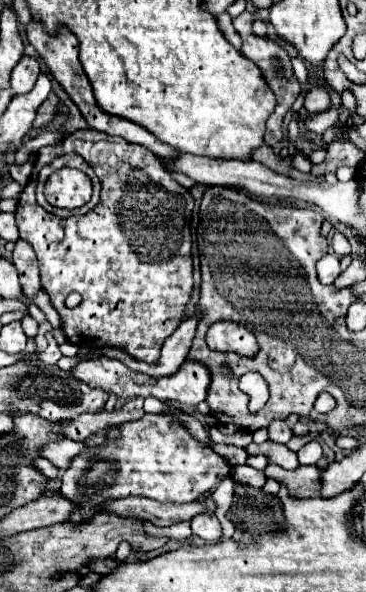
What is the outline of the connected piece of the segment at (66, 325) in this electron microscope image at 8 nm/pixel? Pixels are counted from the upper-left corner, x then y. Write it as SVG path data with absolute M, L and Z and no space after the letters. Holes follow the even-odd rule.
M95 129L75 131L61 145L49 149L65 149L65 153L79 153L101 179L101 199L97 207L79 217L55 217L47 213L33 197L33 189L25 189L17 203L17 227L21 239L31 243L41 265L41 287L51 297L51 305L61 315L61 329L65 337L87 349L119 347L145 363L159 359L163 341L179 327L185 317L185 307L193 293L193 257L191 257L191 211L193 197L189 189L171 179L171 171L163 167L163 159L149 149L127 143L121 137L109 137ZM71 291L81 293L83 301L75 309L65 307Z

